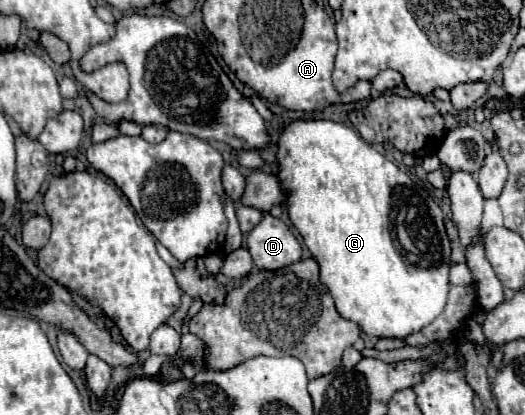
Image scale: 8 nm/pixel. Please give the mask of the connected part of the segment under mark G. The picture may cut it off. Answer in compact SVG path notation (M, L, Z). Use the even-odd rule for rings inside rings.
M297 120L291 126L287 126L279 138L279 150L277 150L277 160L279 160L279 180L281 186L287 190L287 206L289 206L289 218L293 222L293 226L299 230L299 234L303 236L307 248L311 250L311 254L315 256L315 260L321 266L321 282L329 288L337 312L345 318L351 320L355 324L361 326L361 330L367 336L373 338L407 338L419 330L423 330L425 326L429 326L443 310L447 304L447 294L449 294L449 266L451 266L451 246L449 246L449 238L443 226L443 214L441 208L435 204L435 200L425 192L425 188L417 186L407 172L399 170L393 162L389 162L383 154L379 154L371 144L367 144L363 138L359 138L359 134L339 122L331 122L331 120Z

